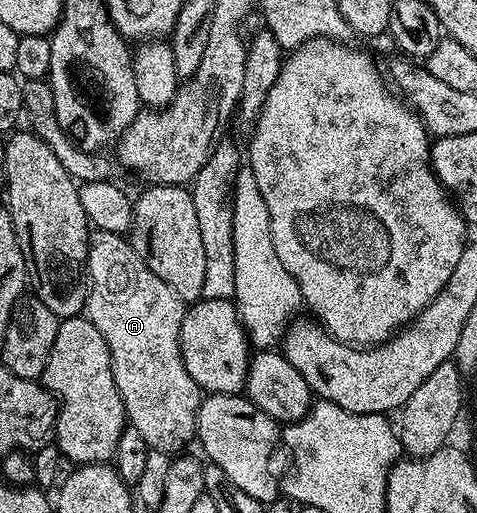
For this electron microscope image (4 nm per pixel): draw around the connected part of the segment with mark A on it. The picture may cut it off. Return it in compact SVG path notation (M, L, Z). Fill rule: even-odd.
M99 232L90 241L87 250L87 303L85 315L88 320L101 330L101 338L109 346L113 378L117 382L117 390L123 399L123 411L130 427L135 428L145 438L152 450L179 454L184 451L187 443L196 439L195 427L199 404L204 393L189 378L189 370L185 370L185 362L181 358L179 335L185 311L185 301L170 288L145 262L135 253L135 249L120 233Z

